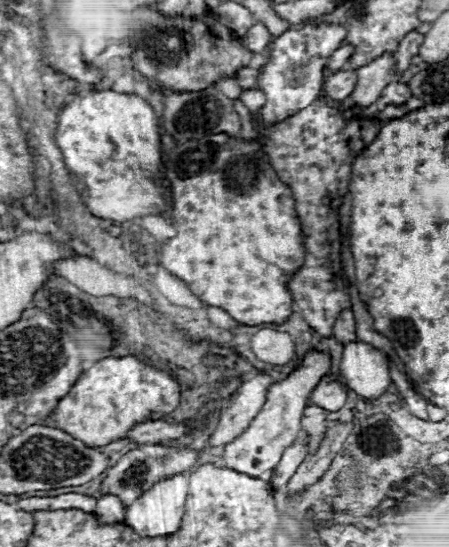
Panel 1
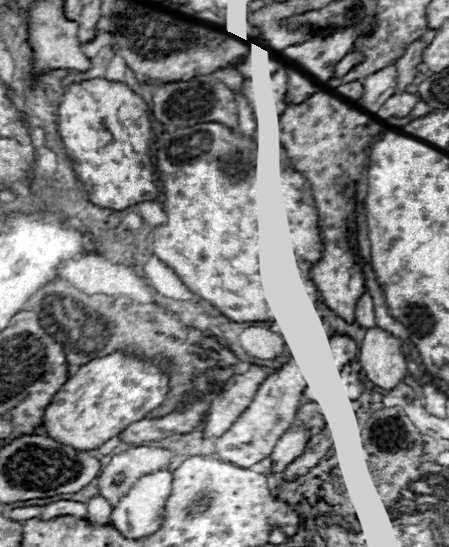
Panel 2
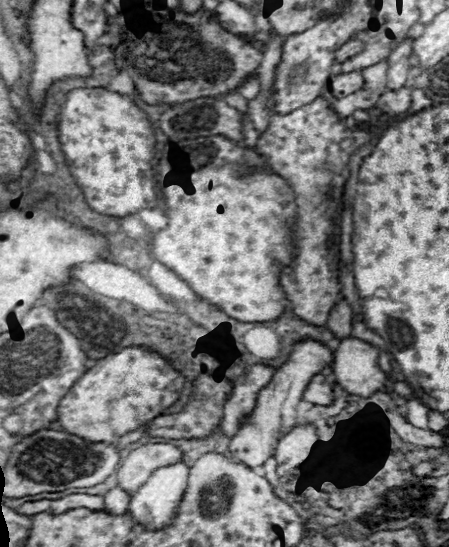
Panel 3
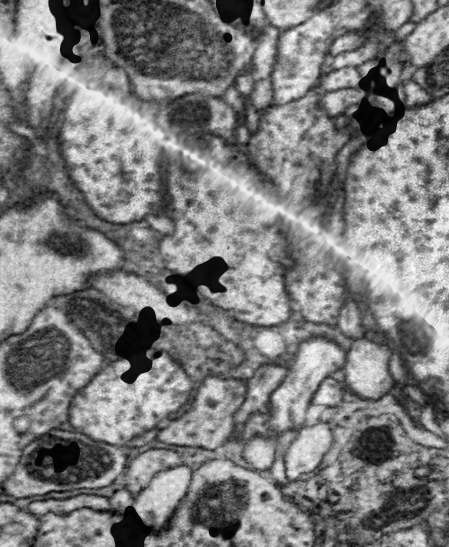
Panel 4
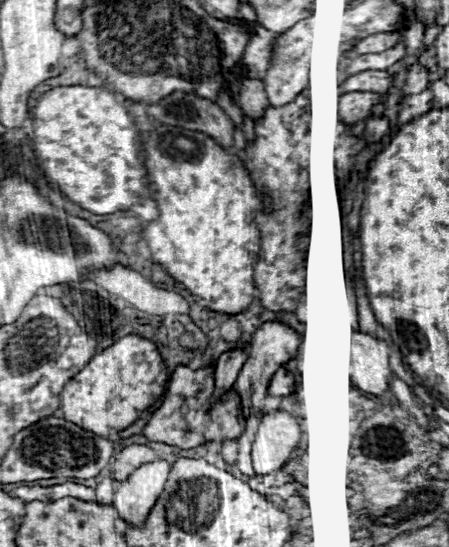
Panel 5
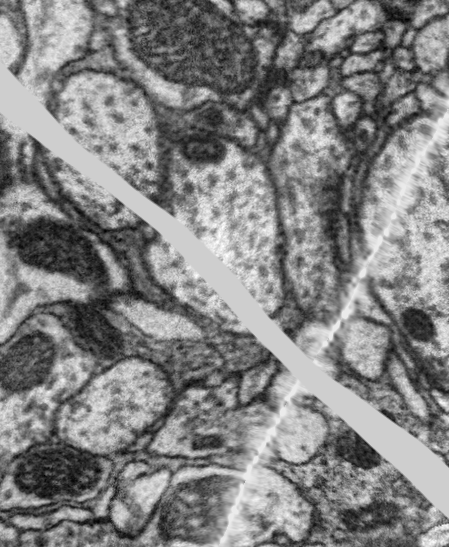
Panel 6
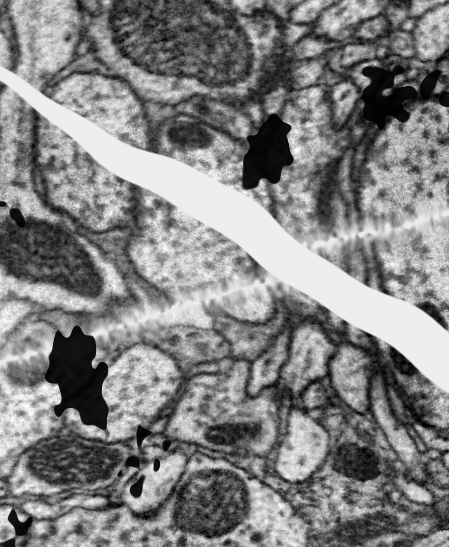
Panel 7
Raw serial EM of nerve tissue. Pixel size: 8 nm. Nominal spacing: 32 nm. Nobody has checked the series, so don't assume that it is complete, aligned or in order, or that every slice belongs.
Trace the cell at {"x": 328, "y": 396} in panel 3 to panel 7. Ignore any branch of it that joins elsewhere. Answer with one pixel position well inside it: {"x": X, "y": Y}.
{"x": 316, "y": 396}

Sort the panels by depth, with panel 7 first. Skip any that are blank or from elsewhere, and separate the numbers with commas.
7, 6, 5, 4, 3, 2, 1

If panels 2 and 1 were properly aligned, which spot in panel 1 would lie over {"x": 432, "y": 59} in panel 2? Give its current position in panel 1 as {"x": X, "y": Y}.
{"x": 425, "y": 53}

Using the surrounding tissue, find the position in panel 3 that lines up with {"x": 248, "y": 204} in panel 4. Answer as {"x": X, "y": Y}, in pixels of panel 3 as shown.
{"x": 240, "y": 199}

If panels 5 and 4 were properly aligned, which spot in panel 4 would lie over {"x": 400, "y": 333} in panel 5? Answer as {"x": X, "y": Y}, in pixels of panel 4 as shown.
{"x": 403, "y": 336}

